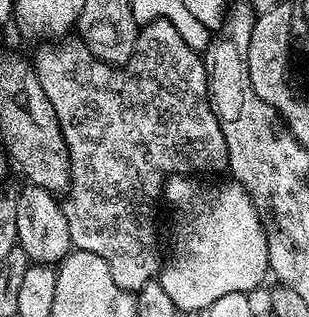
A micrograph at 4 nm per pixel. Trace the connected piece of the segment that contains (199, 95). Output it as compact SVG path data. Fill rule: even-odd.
M156 19L154 23L148 23L140 30L133 57L123 67L110 67L107 63L100 62L93 57L93 53L89 53L83 40L78 37L67 37L54 45L40 47L43 48L33 58L35 75L41 81L41 89L45 89L45 97L49 97L49 101L57 109L57 121L61 121L61 133L65 137L65 145L71 158L71 185L65 195L65 210L72 248L105 257L109 273L113 273L113 281L117 281L121 289L138 293L148 281L158 276L165 262L164 256L159 256L159 227L155 224L165 177L172 173L203 173L199 171L219 171L227 167L225 137L221 133L221 125L213 113L211 97L207 93L208 64L201 58L200 52L194 51L181 37L181 33L177 33L177 29L173 29L173 25L163 19Z

